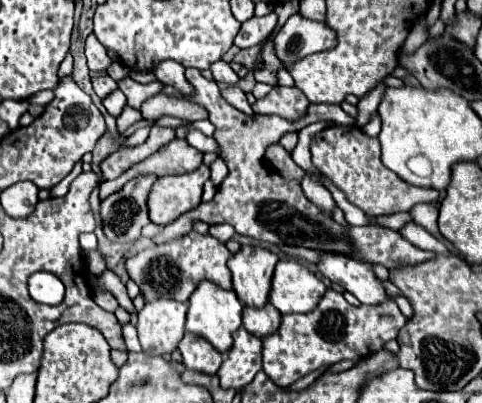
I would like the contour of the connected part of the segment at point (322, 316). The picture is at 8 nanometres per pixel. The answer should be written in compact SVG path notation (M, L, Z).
M328 289L320 303L310 311L302 315L282 315L282 325L272 333L262 337L262 369L264 373L278 385L278 387L288 387L296 383L300 377L308 375L310 371L326 365L326 363L338 363L344 359L362 359L368 357L384 347L390 339L398 337L398 331L406 325L406 317L400 313L398 305L390 299L386 305L360 305L352 307L344 295Z

